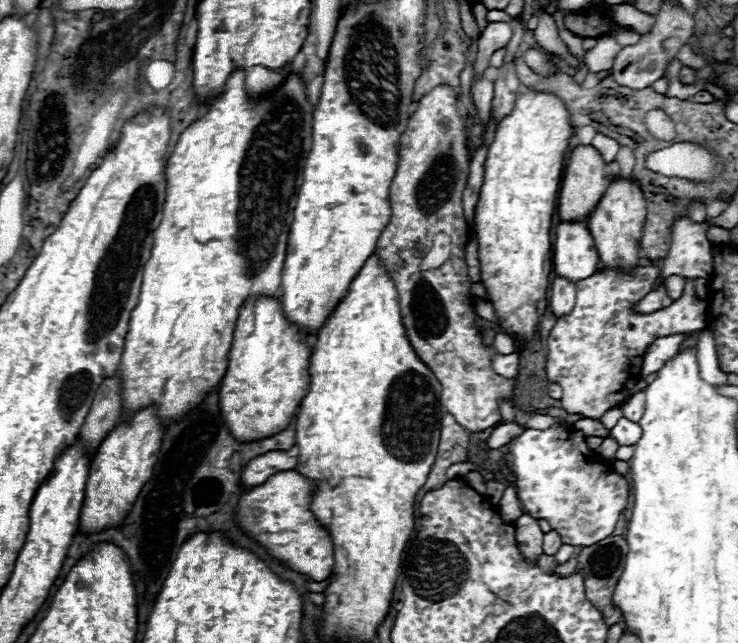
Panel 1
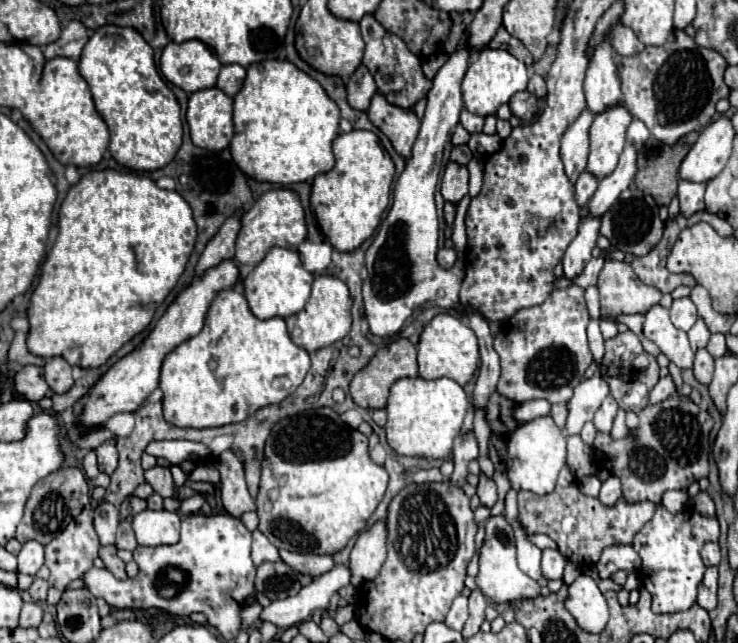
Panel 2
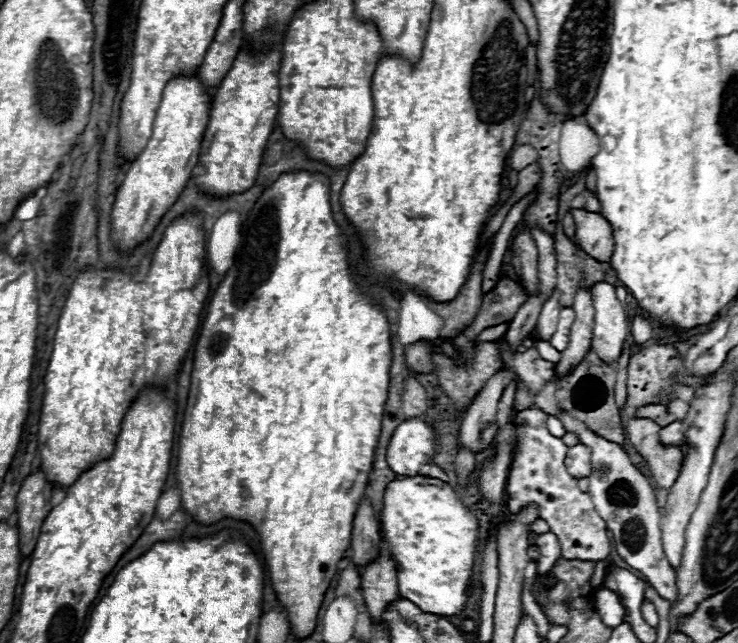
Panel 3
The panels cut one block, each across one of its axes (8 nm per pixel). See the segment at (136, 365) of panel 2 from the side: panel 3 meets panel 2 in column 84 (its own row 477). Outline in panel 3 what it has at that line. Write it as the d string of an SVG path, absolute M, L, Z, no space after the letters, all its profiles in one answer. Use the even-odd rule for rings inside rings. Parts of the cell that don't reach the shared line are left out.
M396 476L384 490L384 496L382 496L382 510L380 510L380 528L382 528L382 546L386 548L386 552L398 562L398 594L410 602L414 602L420 610L428 612L428 614L438 614L438 616L454 616L454 614L460 614L464 610L464 604L466 604L466 598L468 598L468 590L470 590L470 584L472 584L472 568L474 568L474 560L476 560L476 554L478 554L478 536L480 536L480 524L478 524L478 518L466 510L462 506L462 502L458 500L456 492L442 480L436 480L436 478L428 478L428 476Z

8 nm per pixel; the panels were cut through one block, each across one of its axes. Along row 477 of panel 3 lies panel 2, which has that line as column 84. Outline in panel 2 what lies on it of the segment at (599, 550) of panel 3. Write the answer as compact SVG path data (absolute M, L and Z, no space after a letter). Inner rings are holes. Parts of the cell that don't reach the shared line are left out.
M82 510L82 514L78 518L74 518L74 522L70 522L70 526L66 530L62 530L62 534L58 534L50 544L44 546L44 558L46 558L46 566L50 568L50 586L56 586L58 590L66 590L70 580L82 578L82 574L92 566L94 558L98 556L98 536L93 526L93 511Z

